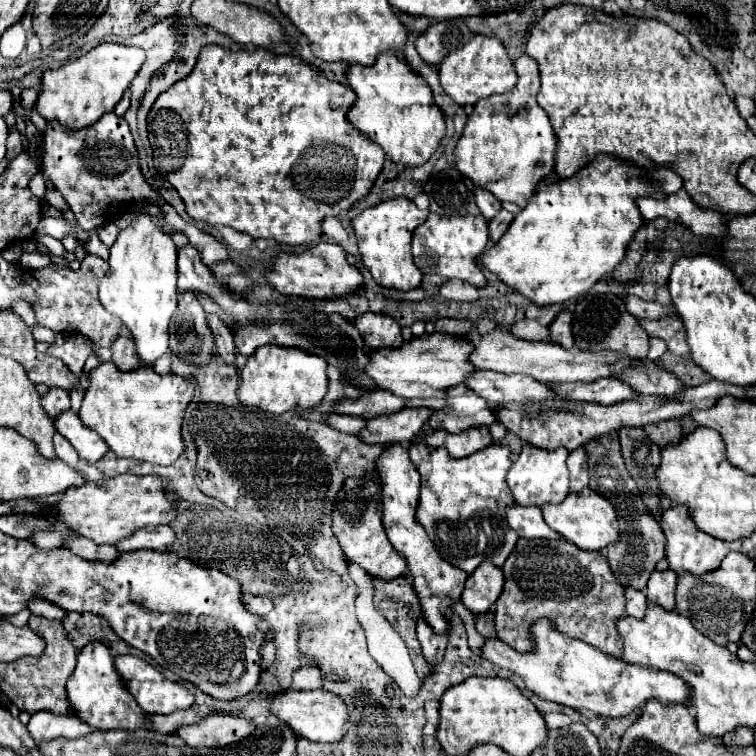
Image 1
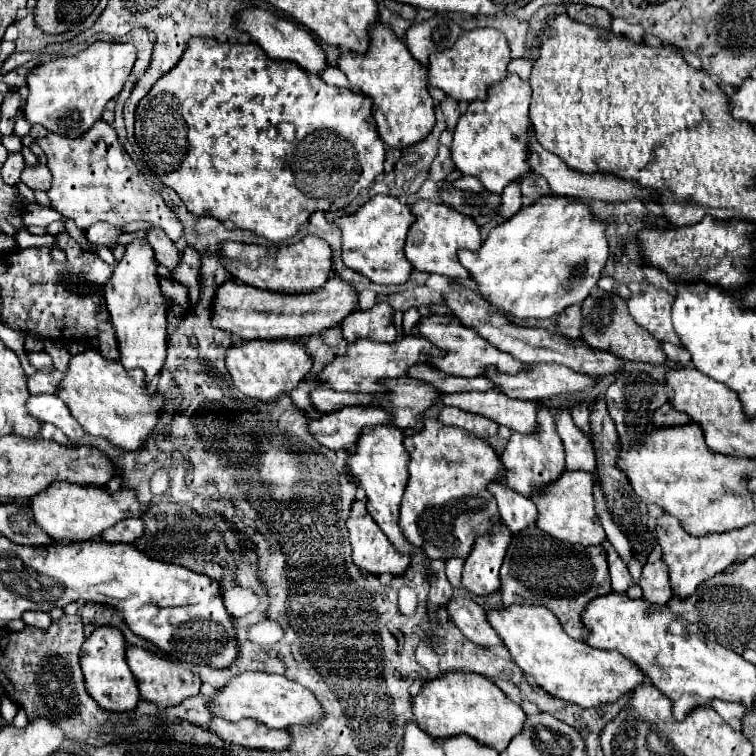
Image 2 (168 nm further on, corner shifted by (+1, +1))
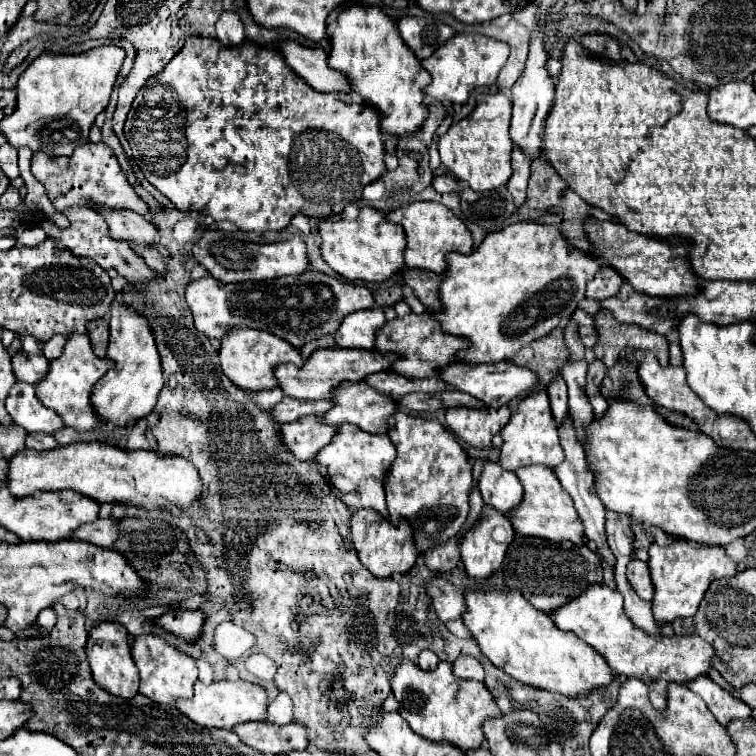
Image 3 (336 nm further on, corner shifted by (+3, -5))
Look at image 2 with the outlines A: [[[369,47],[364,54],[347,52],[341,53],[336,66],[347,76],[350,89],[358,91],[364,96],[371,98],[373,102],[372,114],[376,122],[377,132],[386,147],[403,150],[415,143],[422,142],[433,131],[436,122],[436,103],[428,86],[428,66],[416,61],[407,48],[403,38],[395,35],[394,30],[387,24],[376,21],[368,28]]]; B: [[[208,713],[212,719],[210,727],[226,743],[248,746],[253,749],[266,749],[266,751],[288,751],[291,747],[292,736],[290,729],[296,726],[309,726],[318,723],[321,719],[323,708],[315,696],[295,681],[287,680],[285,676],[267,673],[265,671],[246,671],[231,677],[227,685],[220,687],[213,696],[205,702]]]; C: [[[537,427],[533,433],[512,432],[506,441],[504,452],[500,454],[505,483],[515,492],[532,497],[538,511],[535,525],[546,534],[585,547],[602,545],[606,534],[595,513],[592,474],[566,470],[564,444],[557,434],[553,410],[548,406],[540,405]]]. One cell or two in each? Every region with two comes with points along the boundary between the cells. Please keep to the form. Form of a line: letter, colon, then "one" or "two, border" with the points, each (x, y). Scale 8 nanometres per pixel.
A: one
B: two, border (212, 717), (223, 717), (230, 721), (252, 718), (261, 721), (269, 727), (289, 729)
C: two, border (565, 469), (543, 487), (538, 488), (533, 493), (533, 496)

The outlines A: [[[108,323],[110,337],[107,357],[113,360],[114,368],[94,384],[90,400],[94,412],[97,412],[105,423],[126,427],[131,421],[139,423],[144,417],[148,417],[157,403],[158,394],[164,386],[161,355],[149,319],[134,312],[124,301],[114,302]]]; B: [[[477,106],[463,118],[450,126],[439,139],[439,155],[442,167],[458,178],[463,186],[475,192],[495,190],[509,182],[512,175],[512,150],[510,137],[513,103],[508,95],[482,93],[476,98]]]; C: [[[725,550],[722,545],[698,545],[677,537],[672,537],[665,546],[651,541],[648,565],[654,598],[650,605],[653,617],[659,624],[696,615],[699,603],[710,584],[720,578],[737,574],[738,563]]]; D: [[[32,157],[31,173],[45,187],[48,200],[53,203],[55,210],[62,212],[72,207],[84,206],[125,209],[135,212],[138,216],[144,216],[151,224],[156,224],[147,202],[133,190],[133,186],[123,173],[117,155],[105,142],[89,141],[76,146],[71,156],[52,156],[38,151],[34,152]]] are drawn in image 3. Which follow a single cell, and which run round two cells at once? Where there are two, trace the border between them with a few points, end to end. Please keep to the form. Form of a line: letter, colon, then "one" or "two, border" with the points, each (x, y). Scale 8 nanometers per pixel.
A: one
B: one
C: one
D: one

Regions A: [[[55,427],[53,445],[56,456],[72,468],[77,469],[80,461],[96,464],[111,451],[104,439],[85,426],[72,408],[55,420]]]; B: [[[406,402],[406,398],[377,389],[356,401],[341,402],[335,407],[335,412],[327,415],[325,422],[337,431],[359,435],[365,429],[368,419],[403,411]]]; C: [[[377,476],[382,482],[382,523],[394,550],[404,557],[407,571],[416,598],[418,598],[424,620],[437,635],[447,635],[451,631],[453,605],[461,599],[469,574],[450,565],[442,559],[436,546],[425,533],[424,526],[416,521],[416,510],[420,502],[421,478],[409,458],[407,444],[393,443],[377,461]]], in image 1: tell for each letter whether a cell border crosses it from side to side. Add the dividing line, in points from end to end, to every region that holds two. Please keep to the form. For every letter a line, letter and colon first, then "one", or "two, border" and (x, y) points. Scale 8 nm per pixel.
A: two, border (57, 432), (70, 443), (82, 460)
B: two, border (334, 412), (354, 414), (366, 420)
C: one

